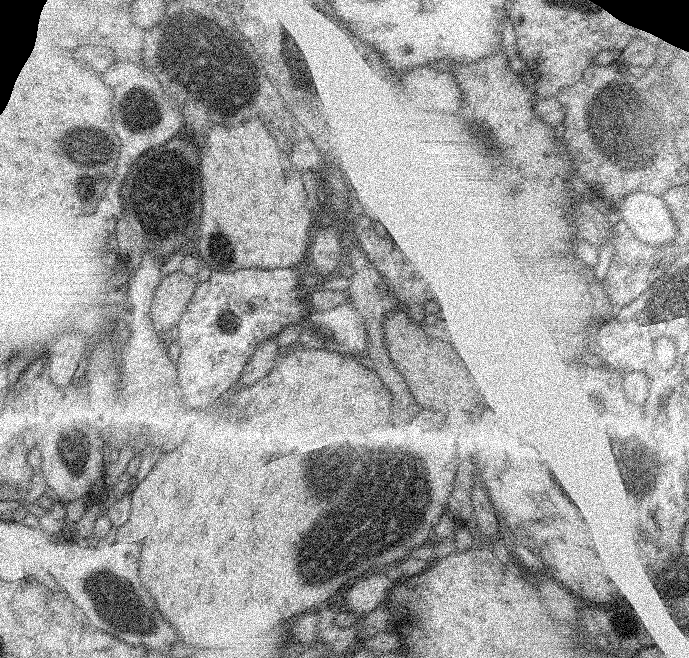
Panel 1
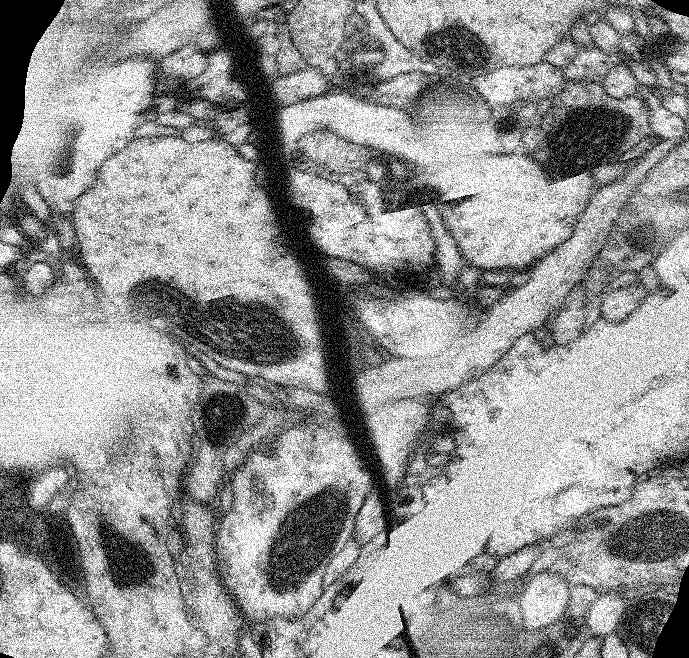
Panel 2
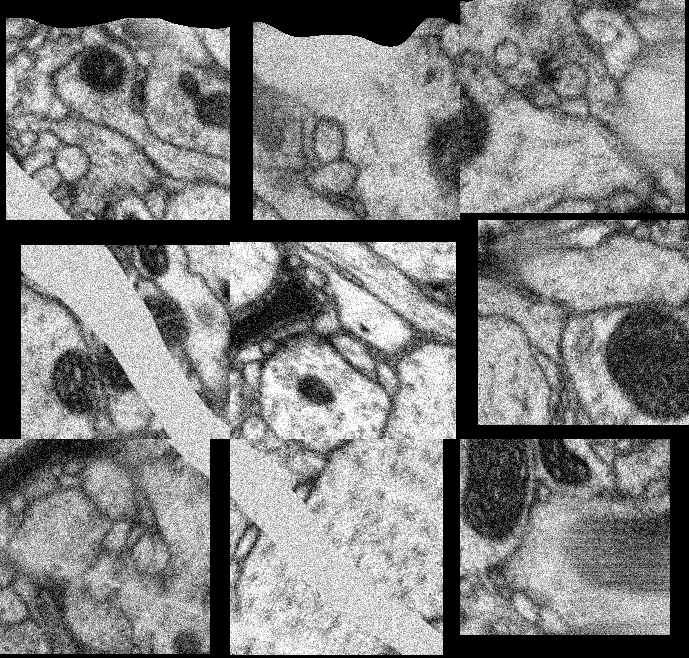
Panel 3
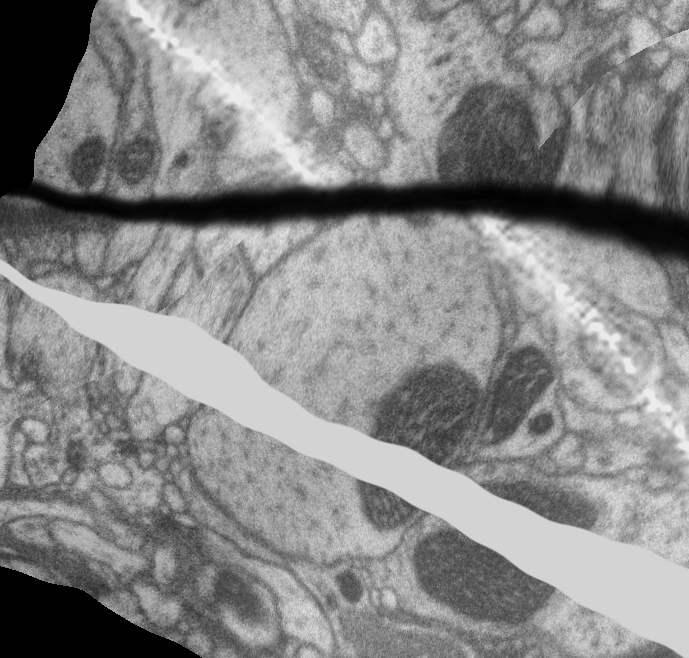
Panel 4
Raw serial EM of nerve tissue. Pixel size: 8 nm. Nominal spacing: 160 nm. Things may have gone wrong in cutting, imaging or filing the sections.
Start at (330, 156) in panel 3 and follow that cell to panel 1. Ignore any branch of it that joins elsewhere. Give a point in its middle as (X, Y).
(438, 92)

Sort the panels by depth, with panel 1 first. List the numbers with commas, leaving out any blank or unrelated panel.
1, 2, 3, 4

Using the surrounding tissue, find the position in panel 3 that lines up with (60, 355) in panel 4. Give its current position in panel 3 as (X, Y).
(85, 548)

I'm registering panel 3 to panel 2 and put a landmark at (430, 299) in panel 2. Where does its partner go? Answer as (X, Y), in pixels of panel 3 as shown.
(350, 314)

